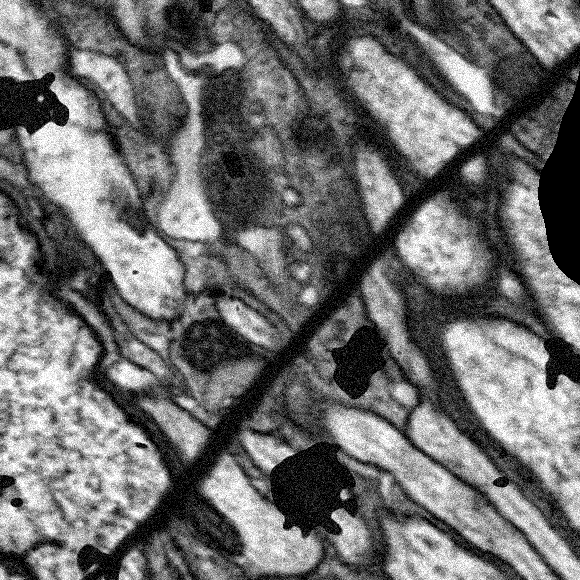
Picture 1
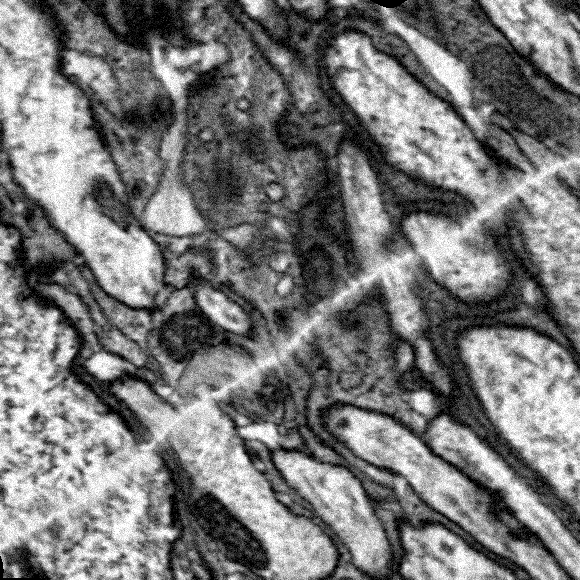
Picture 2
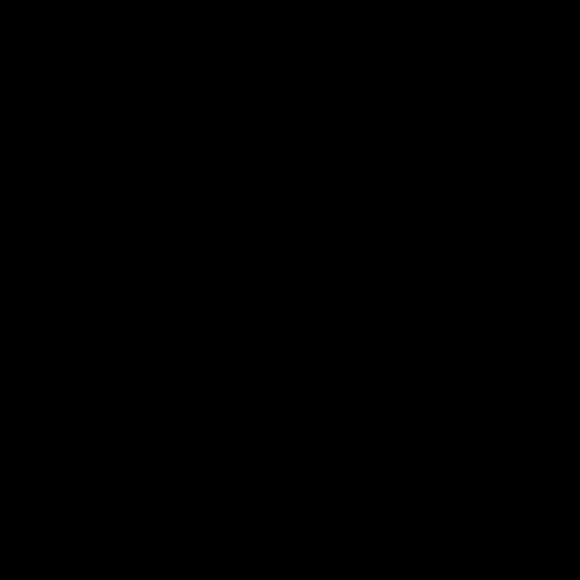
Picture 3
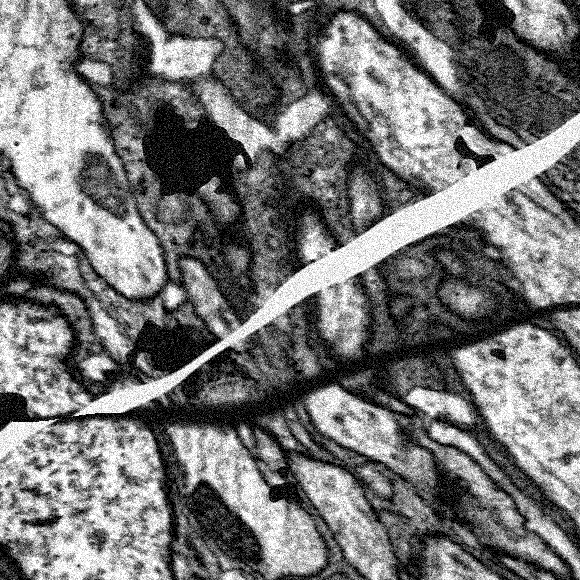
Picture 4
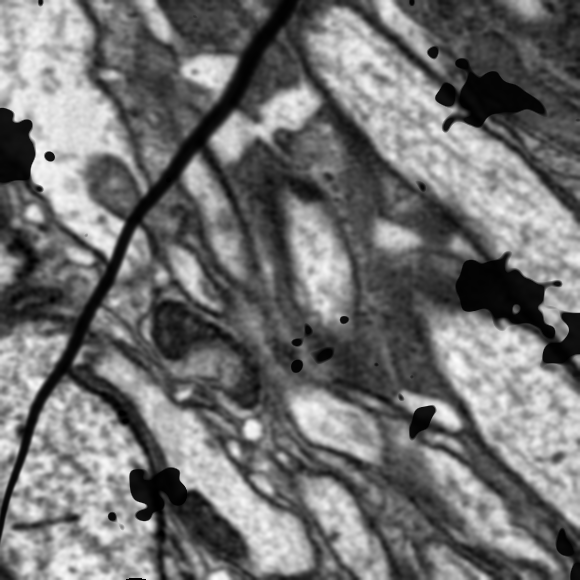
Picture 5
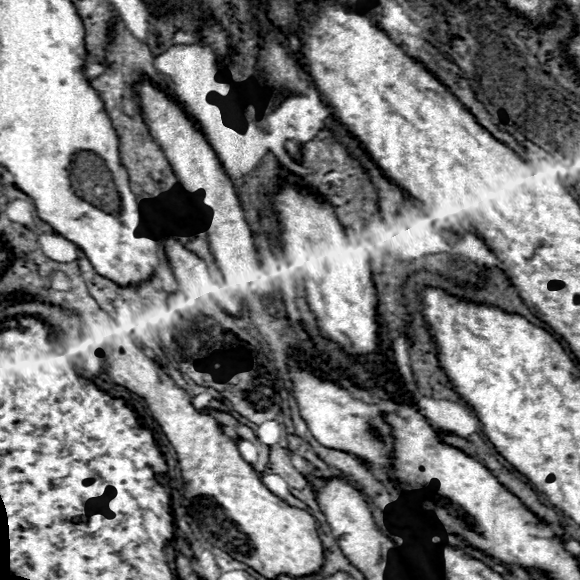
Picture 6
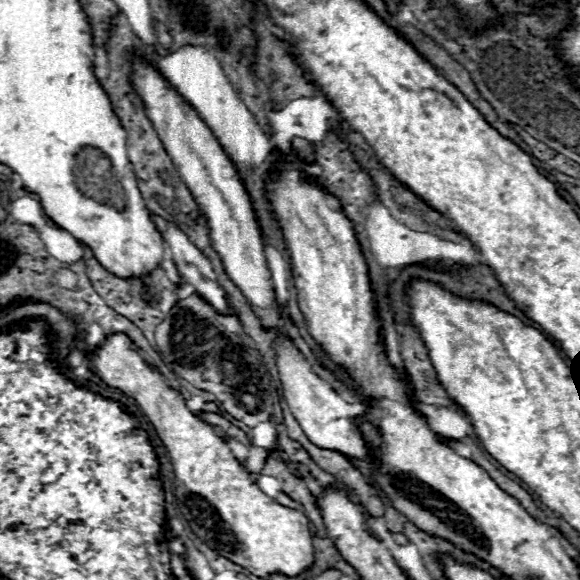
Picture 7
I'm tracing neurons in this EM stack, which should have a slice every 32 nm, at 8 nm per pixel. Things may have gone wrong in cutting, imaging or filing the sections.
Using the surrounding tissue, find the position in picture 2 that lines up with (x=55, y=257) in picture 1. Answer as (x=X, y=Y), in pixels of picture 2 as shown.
(x=36, y=250)

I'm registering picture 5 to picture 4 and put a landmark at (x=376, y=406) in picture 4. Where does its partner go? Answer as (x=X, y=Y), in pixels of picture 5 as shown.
(x=363, y=408)

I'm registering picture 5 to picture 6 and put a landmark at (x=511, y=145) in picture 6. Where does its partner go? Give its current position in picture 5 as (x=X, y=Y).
(x=506, y=136)

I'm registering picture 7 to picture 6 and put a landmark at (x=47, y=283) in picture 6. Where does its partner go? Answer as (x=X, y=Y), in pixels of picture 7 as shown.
(x=53, y=281)

